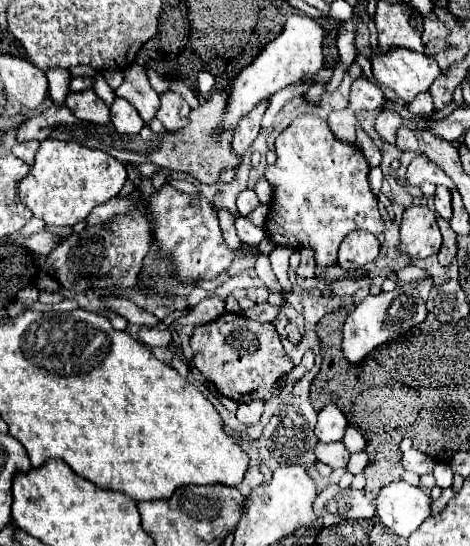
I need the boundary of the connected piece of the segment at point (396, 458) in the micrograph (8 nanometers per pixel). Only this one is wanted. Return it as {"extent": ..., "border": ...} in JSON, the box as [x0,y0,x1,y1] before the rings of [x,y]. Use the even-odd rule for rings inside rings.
{"extent":[365,434,403,494],"border":[[[371,434],[367,436],[367,454],[371,460],[371,466],[365,468],[367,472],[367,484],[365,490],[371,494],[379,494],[383,486],[401,480],[401,444],[403,438],[383,438],[383,434]],[[389,468],[389,476],[379,476],[379,474],[387,474]]]}

